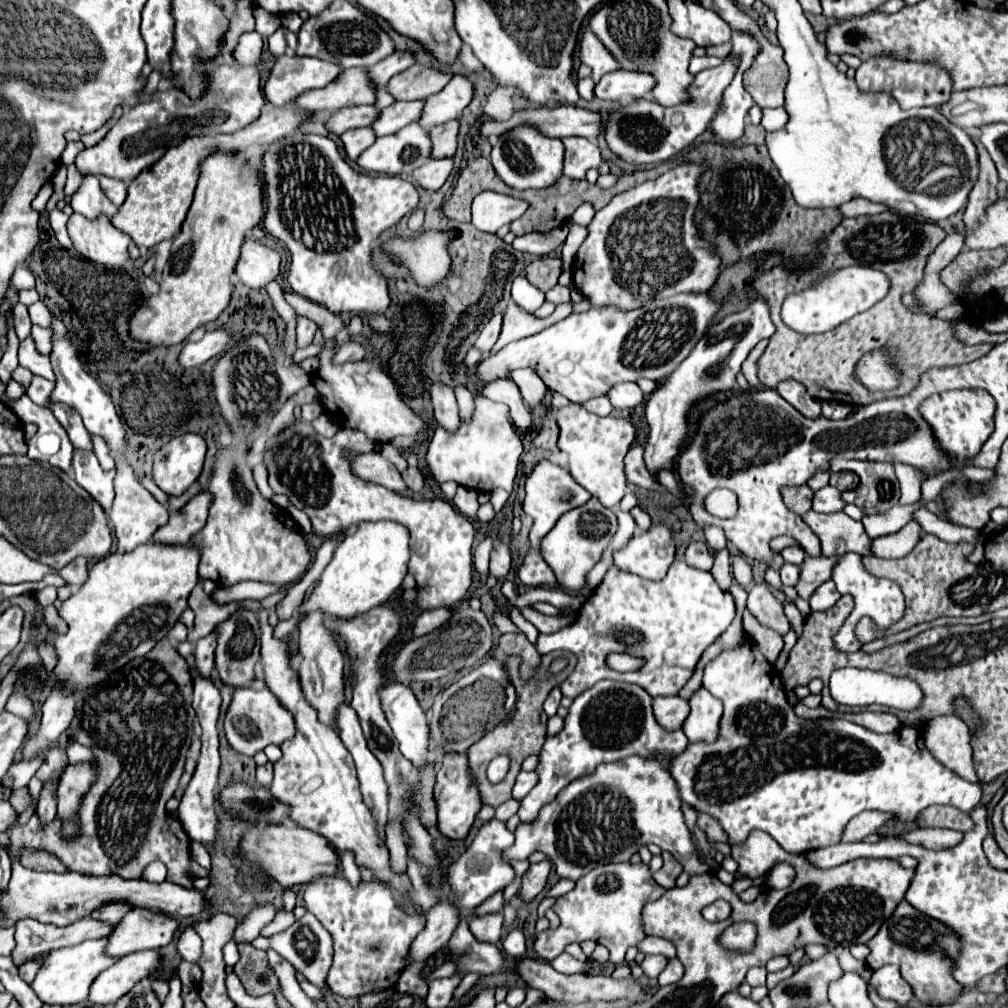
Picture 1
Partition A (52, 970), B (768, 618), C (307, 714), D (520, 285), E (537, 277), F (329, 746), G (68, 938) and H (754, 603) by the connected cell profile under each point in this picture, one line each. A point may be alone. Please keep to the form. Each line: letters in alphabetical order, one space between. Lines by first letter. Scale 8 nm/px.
A
B H
C F
D
E
G

